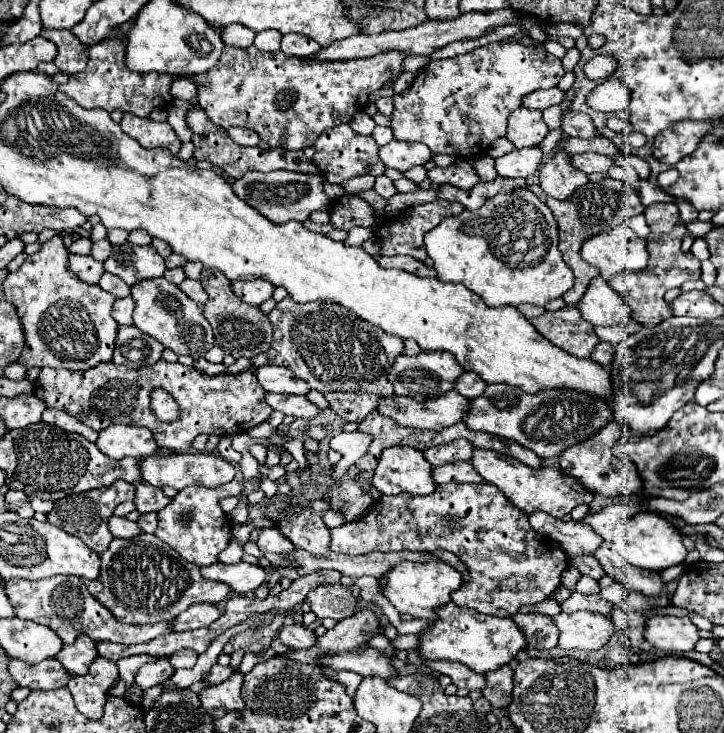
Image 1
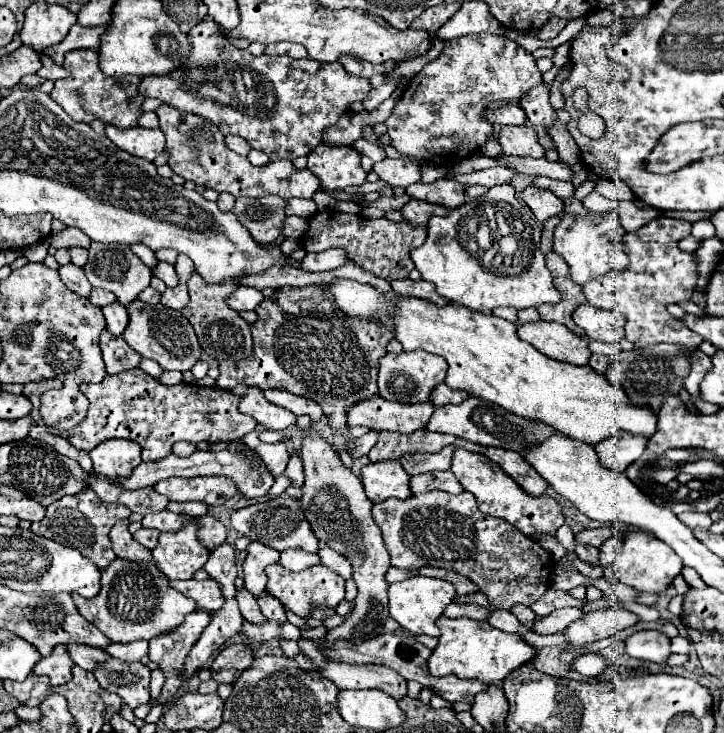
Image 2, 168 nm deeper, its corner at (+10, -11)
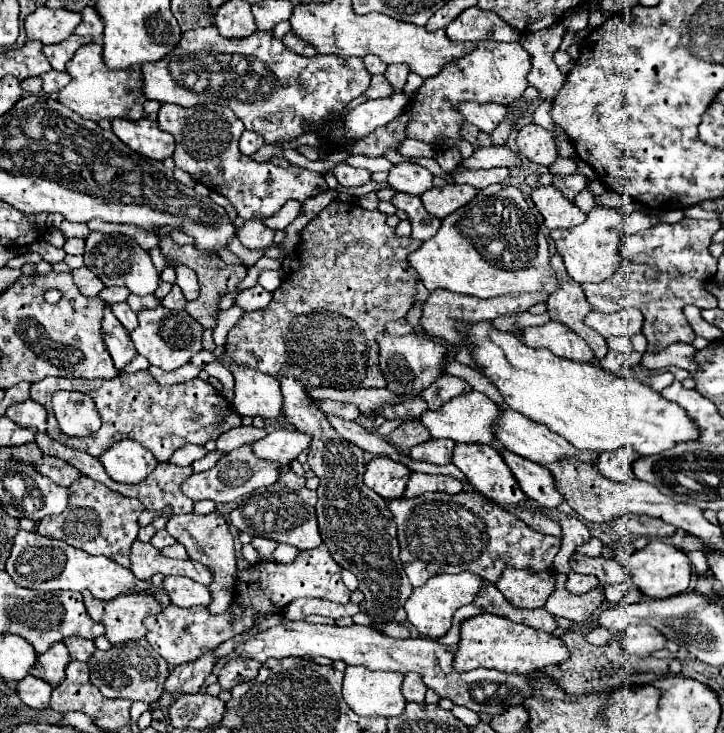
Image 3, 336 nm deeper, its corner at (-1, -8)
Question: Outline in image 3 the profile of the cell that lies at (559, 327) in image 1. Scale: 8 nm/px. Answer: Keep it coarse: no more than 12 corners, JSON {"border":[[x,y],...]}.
{"border":[[567,326],[525,328],[529,348],[591,362],[591,348]]}

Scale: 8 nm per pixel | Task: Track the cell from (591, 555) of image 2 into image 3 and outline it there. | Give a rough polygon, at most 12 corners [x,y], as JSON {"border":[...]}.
{"border":[[575,516],[559,520],[563,546],[555,570],[565,574],[565,560],[587,542],[589,528]]}

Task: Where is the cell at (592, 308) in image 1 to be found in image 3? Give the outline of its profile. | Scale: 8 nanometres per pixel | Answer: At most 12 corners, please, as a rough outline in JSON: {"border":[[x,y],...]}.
{"border":[[635,308],[589,312],[585,324],[601,336],[635,336],[643,316]]}

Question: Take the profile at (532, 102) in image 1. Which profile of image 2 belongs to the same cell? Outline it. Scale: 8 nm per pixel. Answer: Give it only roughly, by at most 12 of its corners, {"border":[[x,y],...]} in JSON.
{"border":[[508,103],[484,117],[500,125],[524,125],[526,113]]}

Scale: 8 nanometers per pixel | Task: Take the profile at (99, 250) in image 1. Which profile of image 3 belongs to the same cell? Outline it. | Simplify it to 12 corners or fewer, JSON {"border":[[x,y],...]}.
{"border":[[67,238],[65,254],[81,254],[83,238]]}

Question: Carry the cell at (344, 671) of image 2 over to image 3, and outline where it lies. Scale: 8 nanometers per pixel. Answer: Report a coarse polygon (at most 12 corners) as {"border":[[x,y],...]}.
{"border":[[405,674],[407,702],[425,702],[427,686],[421,676]]}

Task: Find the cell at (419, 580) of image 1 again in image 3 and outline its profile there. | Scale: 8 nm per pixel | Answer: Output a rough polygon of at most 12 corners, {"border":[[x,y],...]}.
{"border":[[473,572],[439,574],[405,602],[407,620],[441,638],[479,594]]}

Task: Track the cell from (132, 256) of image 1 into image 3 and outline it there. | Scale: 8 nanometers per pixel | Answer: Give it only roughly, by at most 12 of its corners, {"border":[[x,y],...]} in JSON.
{"border":[[89,232],[85,266],[105,286],[153,294],[159,274],[129,236]]}

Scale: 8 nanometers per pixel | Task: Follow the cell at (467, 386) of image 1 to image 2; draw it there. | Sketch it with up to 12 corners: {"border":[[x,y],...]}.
{"border":[[446,383],[434,387],[434,407],[460,403],[468,393],[450,389]]}

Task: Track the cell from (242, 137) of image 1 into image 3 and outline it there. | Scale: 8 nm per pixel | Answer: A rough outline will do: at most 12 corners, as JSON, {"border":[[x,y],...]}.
{"border":[[245,130],[239,140],[239,150],[251,156],[263,146],[257,132]]}

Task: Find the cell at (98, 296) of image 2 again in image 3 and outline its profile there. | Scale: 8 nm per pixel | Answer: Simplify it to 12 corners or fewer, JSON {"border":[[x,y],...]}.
{"border":[[103,288],[99,298],[109,306],[125,302],[129,290],[123,288]]}

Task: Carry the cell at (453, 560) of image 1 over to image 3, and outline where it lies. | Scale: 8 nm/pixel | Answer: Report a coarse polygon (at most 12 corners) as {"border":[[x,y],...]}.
{"border":[[509,566],[495,586],[515,608],[539,608],[555,570]]}

